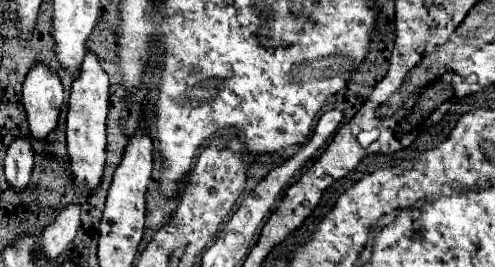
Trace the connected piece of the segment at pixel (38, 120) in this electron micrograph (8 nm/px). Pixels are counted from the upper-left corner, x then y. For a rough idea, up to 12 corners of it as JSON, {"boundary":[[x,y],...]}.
{"boundary":[[36,63],[22,87],[32,139],[56,127],[64,89],[56,73]]}

